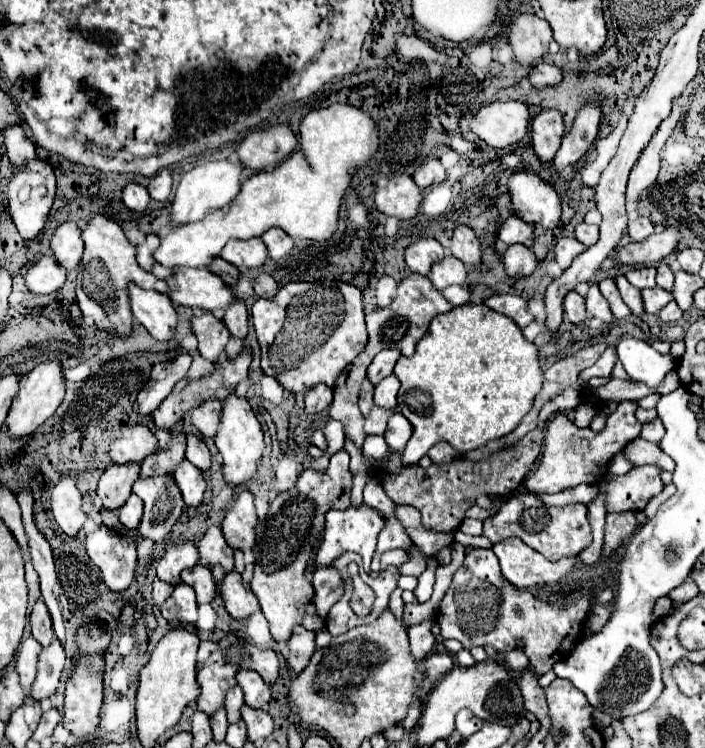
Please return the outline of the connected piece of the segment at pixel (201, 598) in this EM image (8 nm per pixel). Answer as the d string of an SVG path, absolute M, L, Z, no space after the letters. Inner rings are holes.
M194 565L192 569L182 571L182 581L190 585L196 591L198 603L210 603L216 595L216 581L212 577L212 571L206 569L206 565Z

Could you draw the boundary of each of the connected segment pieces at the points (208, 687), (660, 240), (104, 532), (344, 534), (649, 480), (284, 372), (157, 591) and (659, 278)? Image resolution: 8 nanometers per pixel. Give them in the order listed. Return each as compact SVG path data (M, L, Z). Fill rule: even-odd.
M226 633L218 641L218 649L214 653L210 653L208 661L198 669L198 683L202 689L200 697L198 697L198 709L204 711L206 715L212 715L218 707L222 707L226 691L236 685L236 673L240 669L258 671L262 675L262 679L272 685L278 679L278 657L272 649L258 649L252 643L248 643L246 639L242 639L234 633Z
M664 229L662 233L652 233L642 243L628 243L626 247L620 247L616 251L614 265L616 267L658 265L664 257L668 257L674 251L674 247L678 245L678 239L680 239L680 233L676 229Z
M98 527L84 539L92 563L102 571L104 583L112 591L124 591L136 569L136 541L110 527Z
M360 505L360 507L348 507L344 511L328 511L326 513L326 527L324 527L324 537L316 555L316 567L326 567L330 565L336 557L340 557L344 551L354 551L362 555L366 569L370 569L370 563L376 553L376 539L378 533L384 529L386 521L382 521L382 515L376 509L370 509L370 505Z
M654 465L634 467L626 475L608 473L602 483L598 483L606 499L608 513L620 511L642 511L646 503L660 495L664 483L660 481L660 469Z
M316 281L316 283L288 283L276 297L258 299L252 305L252 321L262 349L262 371L278 379L290 393L304 393L318 383L334 385L336 377L352 363L366 347L368 333L364 321L362 293L358 287L342 281Z
M160 579L154 581L154 599L156 599L158 607L170 597L172 589L174 589L174 585L166 585L166 581L160 581Z
M660 263L658 275L656 275L656 285L666 291L672 291L672 283L674 283L674 273L670 271L670 267L666 263Z

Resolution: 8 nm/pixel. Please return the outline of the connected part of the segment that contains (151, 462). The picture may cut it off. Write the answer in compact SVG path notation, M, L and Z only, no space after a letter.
M172 429L170 431L170 441L164 449L160 449L158 453L146 457L146 461L142 461L142 477L148 475L164 475L164 473L172 473L174 467L184 459L184 447L186 443L180 441L186 433L182 429Z

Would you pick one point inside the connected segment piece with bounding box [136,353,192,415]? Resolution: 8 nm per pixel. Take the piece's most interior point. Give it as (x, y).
(164, 376)

